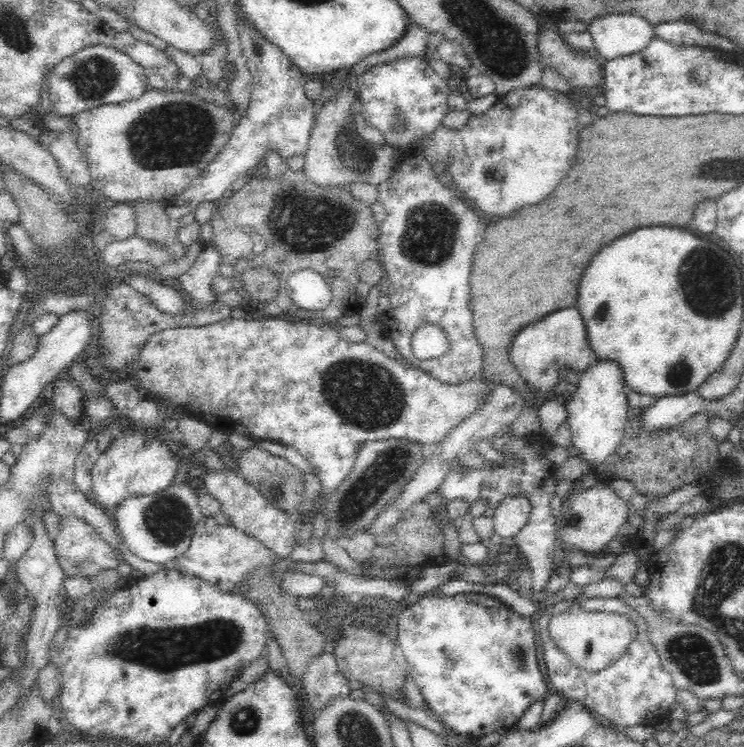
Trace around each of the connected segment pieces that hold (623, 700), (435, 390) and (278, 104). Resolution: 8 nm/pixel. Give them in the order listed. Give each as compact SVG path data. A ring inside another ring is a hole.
M582 596L570 600L560 600L552 606L539 610L535 615L538 621L540 640L544 651L544 660L548 671L548 676L555 692L560 692L566 696L567 700L579 700L587 706L594 714L610 720L613 726L638 726L654 725L667 717L670 704L676 700L677 686L673 683L673 678L661 665L658 653L654 651L650 639L648 639L647 622L640 613L632 610L623 597L610 596ZM574 605L590 610L592 612L616 612L627 616L638 627L636 638L628 645L626 652L608 666L598 672L590 673L576 665L570 663L566 656L562 655L560 648L552 642L549 635L549 622L552 616L567 611Z
M268 314L261 320L257 320L253 316L247 318L227 317L220 322L206 324L206 326L190 326L190 328L182 326L156 332L144 344L136 364L140 366L138 368L140 384L150 392L160 394L166 404L176 404L176 407L181 408L186 414L207 422L214 429L227 433L236 432L236 434L242 434L242 436L248 436L252 439L272 440L296 448L312 466L316 466L318 478L322 483L321 494L332 492L336 488L336 484L340 484L348 476L359 448L368 441L391 438L396 440L408 439L419 445L436 446L444 440L449 430L452 430L460 420L466 419L477 410L479 399L483 398L482 394L488 390L490 384L490 382L480 379L480 376L473 377L459 385L448 384L432 378L426 371L418 367L407 366L400 361L389 358L366 342L347 342L333 328L327 328L327 326L319 328L314 324L304 324L304 322L288 322L288 320L282 320L278 316Z
M241 10L238 11L239 18L234 25L238 31L242 55L246 57L247 68L253 79L249 107L246 116L233 127L227 145L204 170L200 170L194 180L190 180L190 186L186 186L180 194L172 196L170 200L160 202L160 207L174 224L186 214L195 212L200 202L212 202L221 198L239 177L249 177L256 169L263 168L268 150L275 151L286 160L292 156L304 156L308 146L315 107L313 101L306 99L304 94L303 74L277 44L270 42L257 29L253 18L247 18Z

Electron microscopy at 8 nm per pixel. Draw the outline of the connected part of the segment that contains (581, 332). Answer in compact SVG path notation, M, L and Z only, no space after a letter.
M578 306L556 309L534 324L522 328L510 346L510 360L518 369L519 375L531 386L549 393L559 380L575 372L582 372L596 360L597 356L586 331L586 324Z

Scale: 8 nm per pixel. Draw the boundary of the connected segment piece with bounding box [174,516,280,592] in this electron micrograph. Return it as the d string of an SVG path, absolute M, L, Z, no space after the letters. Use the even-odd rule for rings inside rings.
M203 516L200 518L200 522L194 526L194 532L186 552L182 552L174 564L180 573L199 576L220 590L228 592L228 590L237 589L242 585L244 576L254 566L262 565L268 569L279 560L280 558L265 548L255 537L238 530L234 525L220 526L213 516Z

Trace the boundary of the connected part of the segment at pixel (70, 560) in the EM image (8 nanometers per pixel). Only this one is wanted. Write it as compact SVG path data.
M75 514L60 516L53 541L58 562L61 564L65 576L85 575L93 577L102 570L116 569L121 561L121 557L114 548L94 531L94 527L88 524L84 518Z

